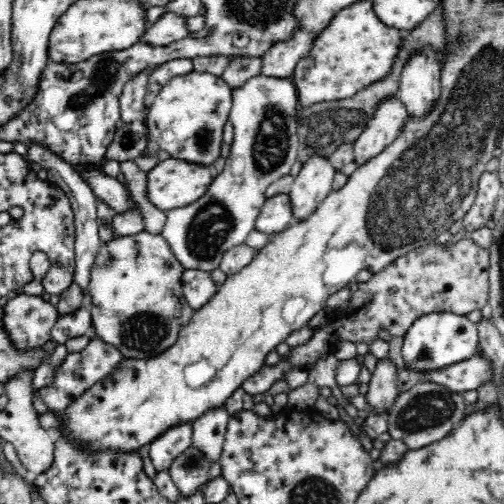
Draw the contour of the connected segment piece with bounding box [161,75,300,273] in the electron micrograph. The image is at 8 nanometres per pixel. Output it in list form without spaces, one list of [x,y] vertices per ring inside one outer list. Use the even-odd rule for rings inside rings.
[[[254,76],[254,78],[250,78],[242,87],[235,88],[231,92],[233,98],[233,105],[231,106],[231,111],[229,112],[229,119],[233,125],[234,138],[231,143],[230,155],[227,157],[224,166],[224,170],[218,173],[217,176],[213,178],[211,185],[208,187],[208,190],[196,201],[190,204],[186,204],[180,208],[173,208],[165,211],[166,222],[163,226],[161,235],[166,239],[166,243],[168,243],[168,247],[170,247],[170,251],[174,253],[174,258],[178,260],[182,266],[184,266],[184,270],[199,270],[204,272],[212,273],[213,270],[219,268],[220,263],[222,262],[222,256],[231,248],[235,246],[240,246],[244,244],[246,238],[248,238],[248,234],[252,232],[255,228],[255,219],[260,214],[260,210],[262,205],[264,204],[267,196],[265,195],[266,189],[270,184],[276,182],[280,177],[285,177],[290,174],[290,168],[294,166],[294,162],[297,160],[298,148],[299,148],[299,139],[298,134],[296,132],[296,128],[298,128],[298,111],[297,109],[300,107],[298,102],[298,95],[296,94],[296,88],[294,88],[293,82],[289,79],[278,79],[278,78],[269,78],[268,76]]]

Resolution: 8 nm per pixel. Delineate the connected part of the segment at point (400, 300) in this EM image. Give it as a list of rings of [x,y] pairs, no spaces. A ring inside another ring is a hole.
[[[470,236],[446,244],[430,242],[417,250],[410,250],[373,274],[373,278],[367,282],[349,283],[350,300],[346,308],[328,316],[323,326],[312,329],[312,336],[306,343],[290,347],[287,354],[279,356],[276,364],[265,363],[256,374],[244,380],[241,387],[251,395],[275,391],[283,385],[289,370],[308,370],[326,352],[333,352],[335,344],[350,341],[370,345],[378,339],[380,330],[402,338],[415,320],[433,312],[467,316],[474,310],[486,311],[489,302],[489,264],[489,249],[478,246]]]

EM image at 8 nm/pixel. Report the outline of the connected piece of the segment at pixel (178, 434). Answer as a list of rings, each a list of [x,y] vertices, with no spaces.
[[[192,420],[176,424],[150,442],[149,457],[156,470],[168,470],[172,460],[190,445],[193,436]]]

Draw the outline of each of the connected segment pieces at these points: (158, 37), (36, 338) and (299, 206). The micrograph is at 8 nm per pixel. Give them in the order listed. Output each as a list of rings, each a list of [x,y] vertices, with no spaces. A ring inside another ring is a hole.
[[[168,12],[148,26],[140,42],[149,46],[168,46],[178,40],[188,39],[188,33],[185,18]]]
[[[18,291],[2,308],[4,331],[16,351],[27,353],[44,346],[61,314],[42,297]]]
[[[311,156],[295,177],[288,194],[294,221],[307,219],[333,191],[336,168],[326,157]]]

